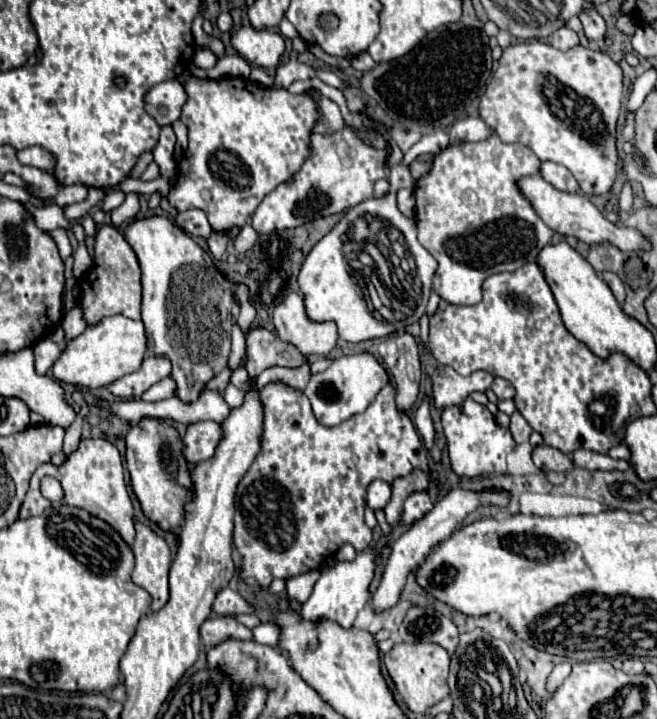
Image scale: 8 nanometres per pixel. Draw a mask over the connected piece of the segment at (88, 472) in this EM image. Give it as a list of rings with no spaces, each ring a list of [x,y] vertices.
[[[81,440],[79,448],[67,458],[67,462],[63,466],[53,466],[53,464],[43,464],[35,470],[33,478],[31,478],[31,486],[29,492],[25,496],[25,502],[21,506],[21,514],[19,518],[29,518],[29,516],[39,516],[45,508],[49,506],[57,506],[51,500],[45,500],[43,494],[39,492],[39,480],[43,476],[53,476],[61,482],[63,486],[63,500],[61,504],[67,506],[77,506],[87,510],[89,514],[105,520],[107,524],[111,524],[127,544],[133,544],[133,536],[135,536],[135,528],[133,528],[133,504],[125,486],[125,476],[123,476],[123,462],[119,456],[119,450],[107,442],[107,440]]]

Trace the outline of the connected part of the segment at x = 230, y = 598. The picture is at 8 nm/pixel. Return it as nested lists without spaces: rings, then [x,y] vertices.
[[[223,588],[213,602],[213,612],[217,616],[237,616],[237,614],[253,614],[255,608],[239,592]]]

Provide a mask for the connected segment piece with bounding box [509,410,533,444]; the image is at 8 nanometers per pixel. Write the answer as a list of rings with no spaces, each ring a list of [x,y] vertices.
[[[515,410],[513,412],[513,416],[511,416],[511,426],[509,426],[509,430],[511,430],[511,434],[513,434],[513,440],[517,442],[517,444],[521,444],[521,442],[527,442],[529,440],[529,436],[531,436],[531,426],[527,424],[527,420]]]

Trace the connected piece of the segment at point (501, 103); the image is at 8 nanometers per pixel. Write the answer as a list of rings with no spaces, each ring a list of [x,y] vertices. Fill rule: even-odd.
[[[527,40],[503,50],[499,68],[481,98],[479,114],[503,142],[523,144],[531,148],[539,160],[553,160],[567,166],[585,194],[607,194],[617,174],[615,124],[621,110],[621,96],[623,72],[601,50],[573,46],[561,52],[541,40]]]

